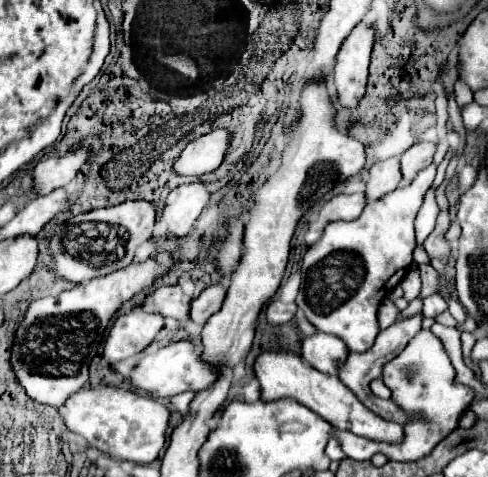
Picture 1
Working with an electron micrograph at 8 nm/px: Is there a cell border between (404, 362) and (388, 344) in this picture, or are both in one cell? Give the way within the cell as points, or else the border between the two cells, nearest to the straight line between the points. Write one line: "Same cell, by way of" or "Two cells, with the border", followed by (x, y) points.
Two cells, with the border (383, 377), (385, 365), (398, 356), (410, 343), (410, 340), (413, 340), (414, 336), (417, 336), (418, 332), (423, 330)

